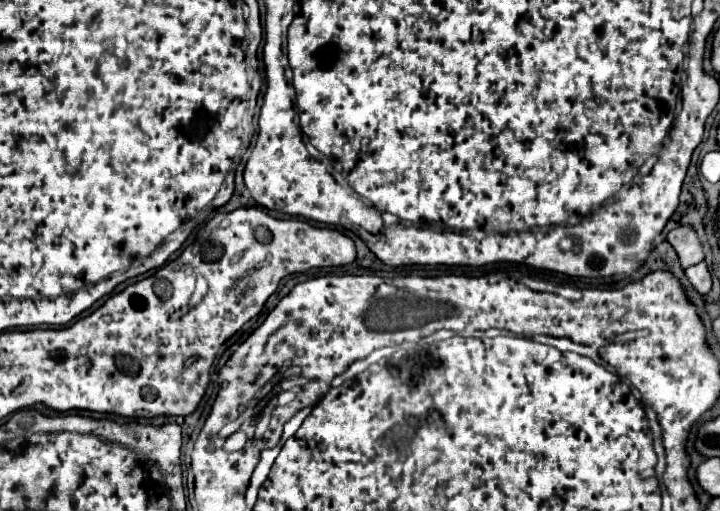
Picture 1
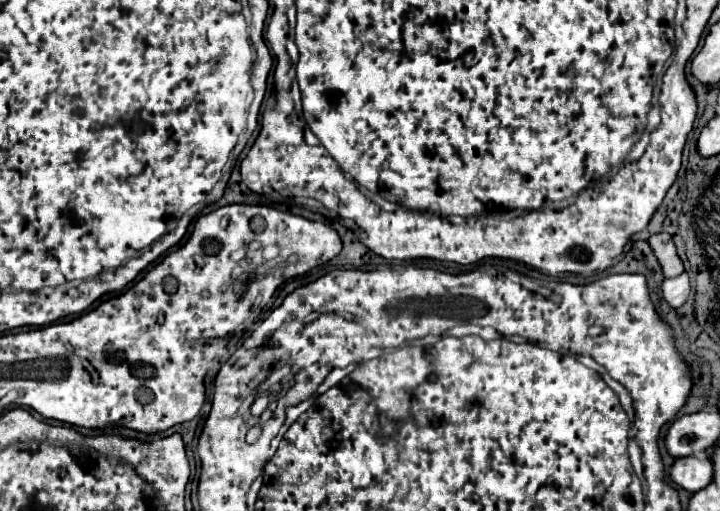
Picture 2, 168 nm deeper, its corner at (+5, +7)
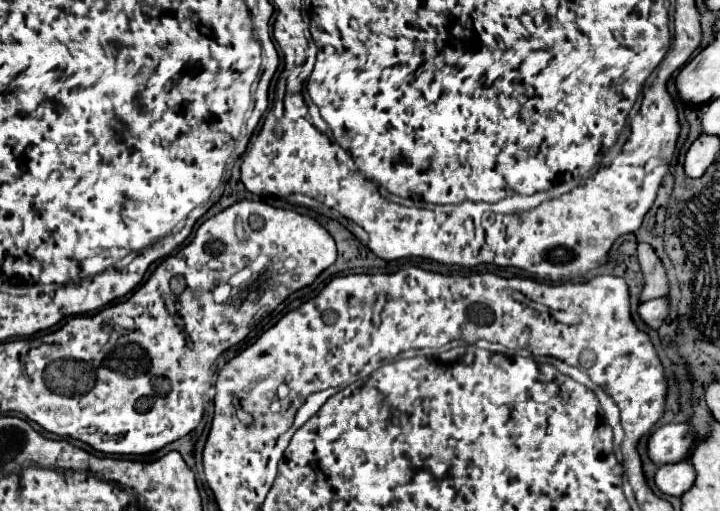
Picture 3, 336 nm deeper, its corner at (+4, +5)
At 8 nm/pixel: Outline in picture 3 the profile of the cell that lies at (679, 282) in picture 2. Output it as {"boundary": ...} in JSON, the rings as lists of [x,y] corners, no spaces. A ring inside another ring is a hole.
{"boundary":[[[662,297],[662,299],[652,299],[648,303],[640,303],[638,315],[650,329],[658,329],[664,317],[668,315],[668,299]]]}

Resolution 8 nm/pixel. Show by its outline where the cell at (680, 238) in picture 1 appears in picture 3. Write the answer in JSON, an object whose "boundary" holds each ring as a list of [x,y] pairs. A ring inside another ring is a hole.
{"boundary":[[[638,243],[638,263],[644,275],[644,289],[640,293],[640,301],[650,301],[664,297],[668,293],[668,277],[662,261],[656,257],[654,249],[648,243]]]}

